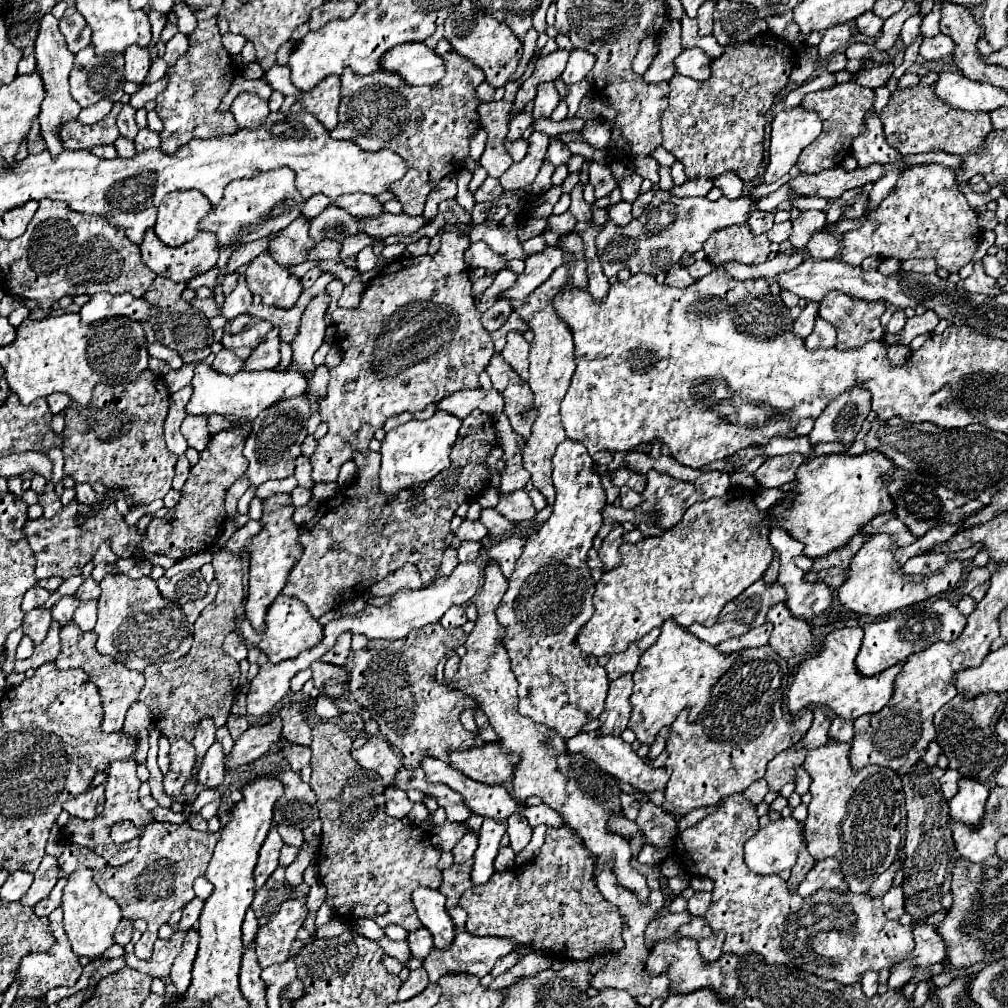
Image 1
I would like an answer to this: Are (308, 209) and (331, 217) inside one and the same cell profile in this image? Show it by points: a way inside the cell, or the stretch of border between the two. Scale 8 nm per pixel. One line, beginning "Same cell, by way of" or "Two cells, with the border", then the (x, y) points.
Two cells, with the border (309, 219), (315, 218), (315, 216), (321, 214), (321, 212), (323, 212), (325, 208), (328, 208), (330, 205), (332, 205)

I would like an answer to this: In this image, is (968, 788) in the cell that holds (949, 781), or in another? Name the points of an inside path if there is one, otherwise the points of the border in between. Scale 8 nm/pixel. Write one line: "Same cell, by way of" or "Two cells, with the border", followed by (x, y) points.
Two cells, with the border (948, 801), (951, 800), (951, 798), (953, 798), (955, 794), (957, 794), (960, 777)

